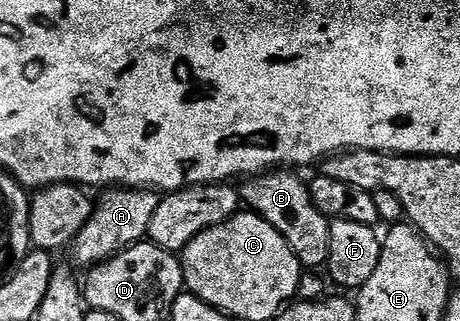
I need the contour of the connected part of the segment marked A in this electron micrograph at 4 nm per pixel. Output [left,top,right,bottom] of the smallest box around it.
[71,187,161,266]

